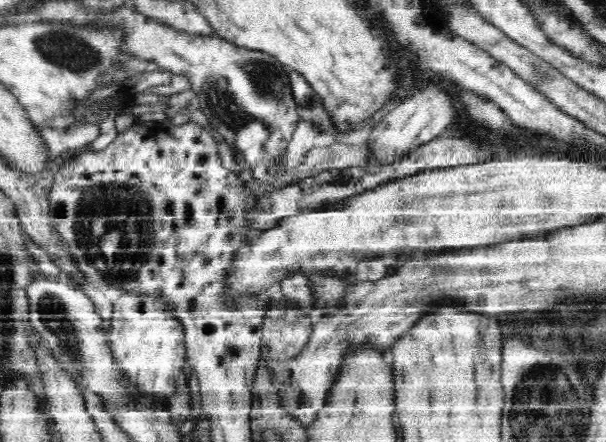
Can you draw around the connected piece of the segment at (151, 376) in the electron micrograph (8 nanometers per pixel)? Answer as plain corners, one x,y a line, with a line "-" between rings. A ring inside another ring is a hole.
123,291
113,304
110,326
104,330
104,342
108,345
112,365
116,367
116,382
120,384
123,395
117,402
107,402
107,399
100,395
104,412
116,414
132,402
136,404
138,400
152,405
154,409
168,408
170,399
178,392
182,379
181,370
186,360
183,340
184,331
172,315
160,308
160,301

